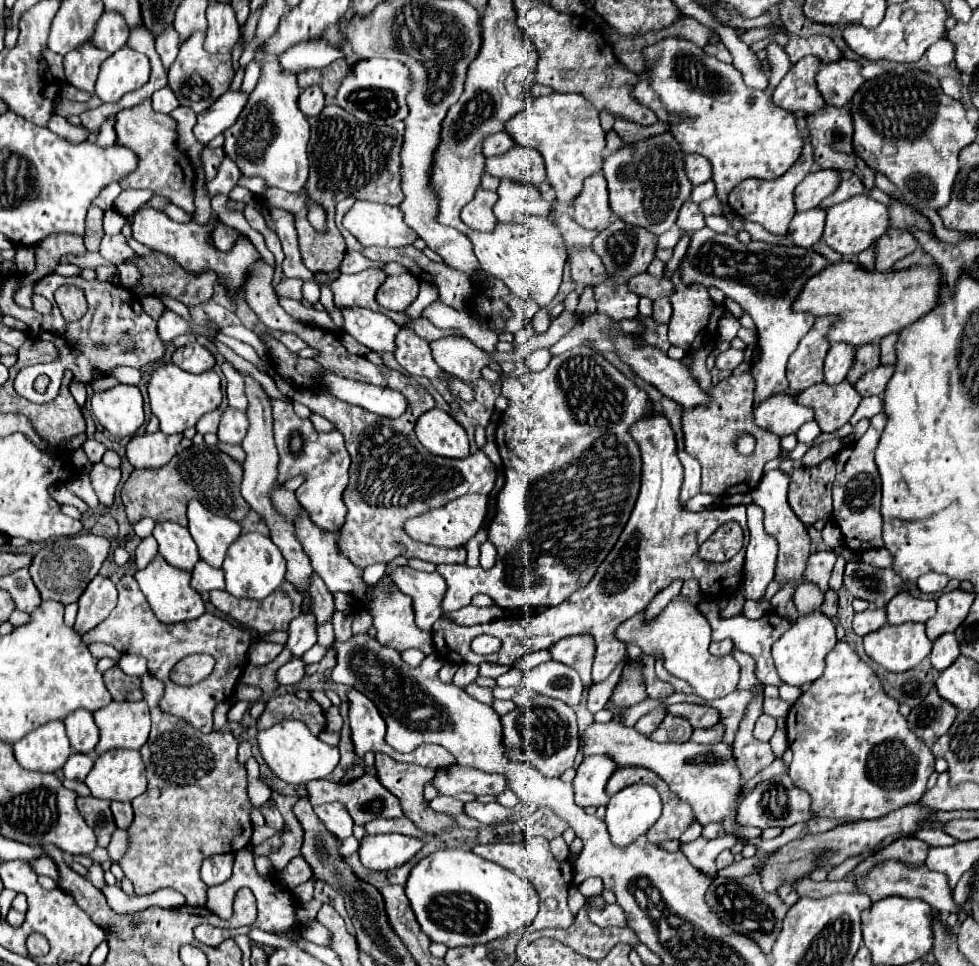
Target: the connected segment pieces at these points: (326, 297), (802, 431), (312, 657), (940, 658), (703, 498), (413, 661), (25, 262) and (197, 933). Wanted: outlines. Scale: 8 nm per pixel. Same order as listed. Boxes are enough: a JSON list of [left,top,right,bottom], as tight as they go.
[[319,284,335,313],[796,421,822,443],[303,643,329,663],[929,633,959,671],[684,493,717,511],[401,649,425,667],[15,247,35,275],[194,926,229,947]]

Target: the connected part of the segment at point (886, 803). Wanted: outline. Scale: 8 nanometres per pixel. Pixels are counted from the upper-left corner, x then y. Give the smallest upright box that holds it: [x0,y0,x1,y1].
[787,641,935,821]

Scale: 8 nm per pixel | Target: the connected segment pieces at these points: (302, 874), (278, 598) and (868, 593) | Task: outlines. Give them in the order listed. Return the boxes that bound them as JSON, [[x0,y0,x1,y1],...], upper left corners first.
[[277,855,313,889],[211,581,303,635],[843,561,923,607]]

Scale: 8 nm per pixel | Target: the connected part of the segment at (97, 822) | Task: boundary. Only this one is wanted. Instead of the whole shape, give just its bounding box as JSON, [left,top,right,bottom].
[77,797,117,847]

